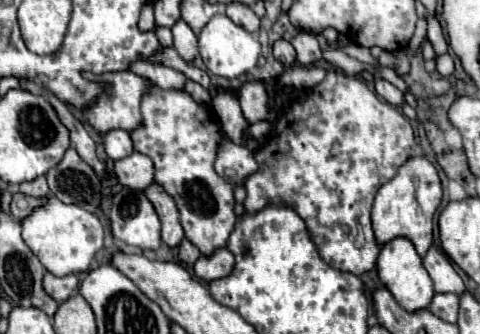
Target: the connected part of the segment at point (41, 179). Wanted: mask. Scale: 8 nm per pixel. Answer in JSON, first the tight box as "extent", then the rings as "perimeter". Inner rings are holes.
{"extent":[18,176,48,196],"perimeter":[[[38,176],[36,180],[30,180],[30,182],[22,182],[18,186],[18,190],[26,196],[42,196],[42,194],[48,194],[48,184],[46,184],[46,176]]]}

